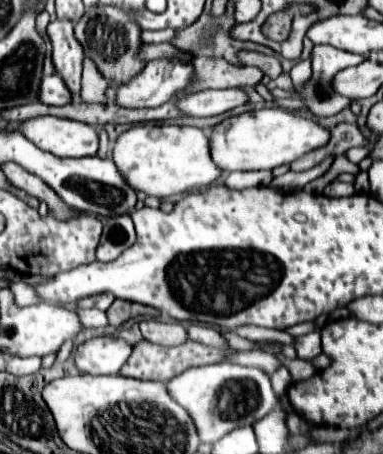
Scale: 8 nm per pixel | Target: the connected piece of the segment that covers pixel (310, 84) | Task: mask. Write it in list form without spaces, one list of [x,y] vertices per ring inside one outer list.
[[[315,45],[311,53],[313,75],[307,83],[303,83],[303,87],[297,89],[305,107],[317,117],[331,117],[349,107],[351,101],[333,91],[333,77],[337,75],[337,71],[357,65],[361,61],[361,55],[347,53],[329,45]]]

